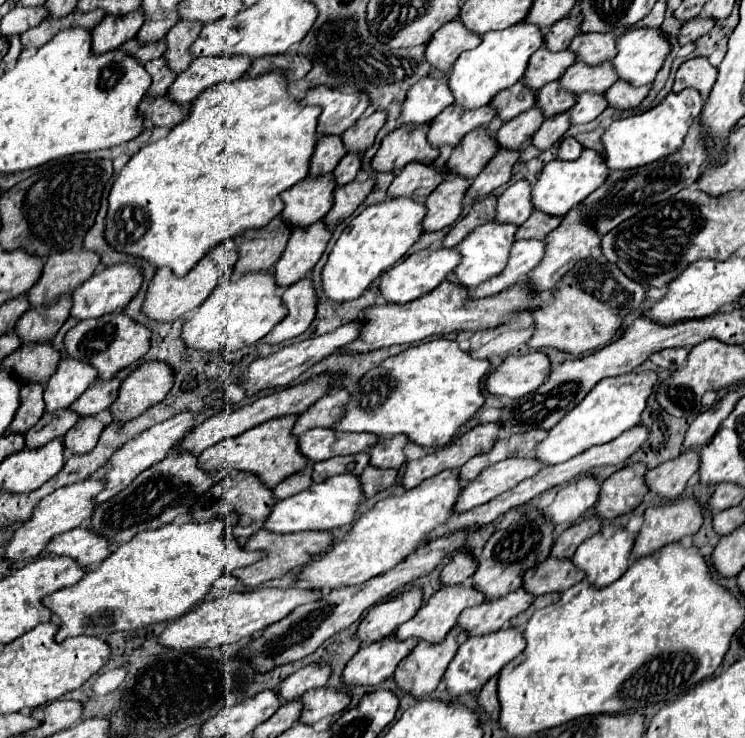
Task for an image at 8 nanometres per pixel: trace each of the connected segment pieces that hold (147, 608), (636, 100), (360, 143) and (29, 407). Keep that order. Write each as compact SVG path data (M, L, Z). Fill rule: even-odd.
M217 518L205 524L165 524L159 530L139 532L77 584L45 596L41 604L59 618L55 640L63 642L71 636L105 638L117 630L137 630L189 612L211 590L215 578L261 558L261 552L245 552L237 542L231 542L225 536L225 524Z
M619 80L617 84L613 84L605 92L605 96L609 100L609 106L615 106L615 108L635 108L635 106L639 106L643 102L643 98L649 94L649 90L651 90L651 84L637 88L633 84L625 82L625 80Z
M381 110L369 114L369 116L359 118L359 120L343 134L343 140L345 140L347 150L349 150L349 152L351 152L351 150L365 152L367 148L371 148L373 142L375 142L377 132L379 132L381 126L385 124L385 120L387 120L387 116L385 116L385 112L381 112Z
M25 384L21 388L21 408L17 410L11 426L7 428L7 434L11 434L11 432L23 434L25 430L29 430L37 424L37 420L45 412L43 390L45 390L43 384Z

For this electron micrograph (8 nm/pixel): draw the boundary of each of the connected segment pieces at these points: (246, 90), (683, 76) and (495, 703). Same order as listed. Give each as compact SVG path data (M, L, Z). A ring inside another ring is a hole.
M269 72L269 74L255 76L255 78L227 80L227 82L221 82L217 86L207 88L191 104L191 112L189 112L191 116L187 120L173 126L171 132L165 138L143 146L137 154L133 154L133 158L121 170L121 174L119 174L117 182L113 184L111 194L109 194L109 212L107 212L107 230L105 230L107 242L111 246L115 246L119 252L127 252L127 254L133 254L133 256L143 256L145 260L153 262L155 266L169 266L169 268L173 268L173 272L177 276L185 276L211 248L215 248L225 238L237 236L239 232L249 230L249 228L263 228L275 216L279 216L281 210L283 210L281 192L291 188L295 182L303 180L307 176L307 172L309 172L309 160L311 160L311 154L313 154L315 144L317 144L317 134L315 134L317 116L321 114L321 108L303 106L299 100L291 98L287 88L289 88L289 84L287 84L287 80L285 80L285 76L281 72Z
M693 58L681 64L675 76L673 92L681 92L685 88L695 88L703 100L707 100L713 84L717 80L717 68L713 68L707 58Z
M493 676L493 680L489 680L489 684L483 686L483 690L479 692L479 704L491 714L491 718L497 720L499 716L499 696L497 696L497 676Z

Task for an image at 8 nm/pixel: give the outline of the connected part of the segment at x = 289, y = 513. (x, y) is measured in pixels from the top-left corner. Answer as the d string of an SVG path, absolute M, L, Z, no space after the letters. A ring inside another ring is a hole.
M341 474L341 476L331 476L325 482L311 484L305 488L305 492L293 494L289 498L277 500L273 506L271 516L267 516L263 528L269 532L305 532L305 530L335 530L339 526L351 524L357 516L359 502L363 500L361 484L359 478L353 474Z

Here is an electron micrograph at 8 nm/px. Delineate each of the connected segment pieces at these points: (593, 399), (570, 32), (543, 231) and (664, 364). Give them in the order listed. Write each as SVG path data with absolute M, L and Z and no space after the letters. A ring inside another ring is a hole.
M629 372L615 378L601 380L585 398L581 404L577 404L571 412L567 412L537 444L535 458L541 460L545 466L561 464L581 452L585 452L591 446L605 444L625 430L639 424L641 412L645 410L647 398L653 392L653 384L657 382L655 372Z
M581 14L579 16L571 16L571 18L563 18L559 22L555 22L547 36L545 36L545 46L553 52L559 50L567 50L571 40L581 32Z
M535 210L529 220L525 224L521 224L517 228L517 236L515 240L543 240L553 228L557 228L561 224L559 216L549 216L549 214L541 214L539 210Z
M667 348L667 350L653 354L651 362L667 370L677 370L687 360L687 354L689 354L687 348Z

